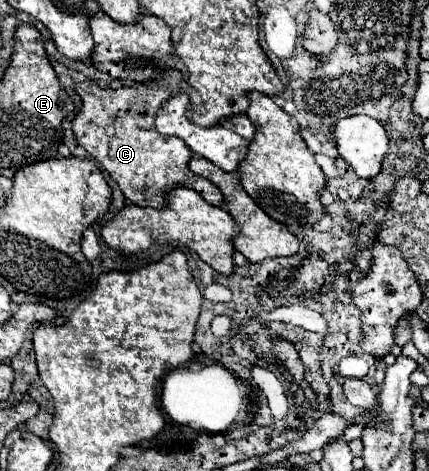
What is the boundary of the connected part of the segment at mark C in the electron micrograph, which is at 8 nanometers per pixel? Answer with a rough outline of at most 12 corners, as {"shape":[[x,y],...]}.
{"shape":[[182,72],[118,90],[76,84],[78,144],[126,200],[160,208],[176,186],[214,206],[192,152],[154,130]]}

